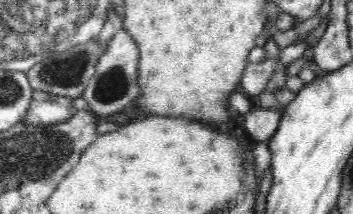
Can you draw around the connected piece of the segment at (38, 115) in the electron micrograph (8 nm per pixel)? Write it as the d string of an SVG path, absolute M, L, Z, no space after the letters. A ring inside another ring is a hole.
M35 91L31 107L28 109L27 115L24 115L22 123L28 123L30 126L64 123L76 113L73 100L70 97Z

